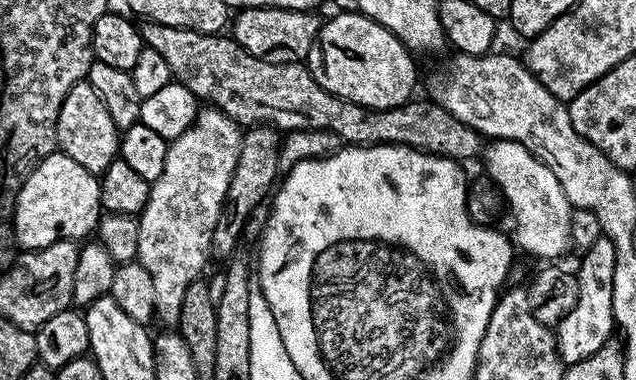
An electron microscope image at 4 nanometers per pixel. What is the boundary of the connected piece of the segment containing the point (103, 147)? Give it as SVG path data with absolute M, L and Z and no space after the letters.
M87 82L71 86L57 115L57 148L89 172L100 174L119 156L119 130L103 106L103 98Z

